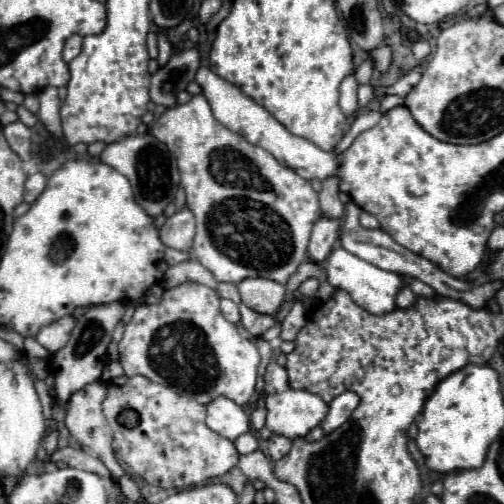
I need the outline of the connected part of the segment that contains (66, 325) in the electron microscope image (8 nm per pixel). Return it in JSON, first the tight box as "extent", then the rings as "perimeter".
{"extent":[36,316,74,354],"perimeter":[[[72,316],[60,318],[60,320],[44,326],[36,334],[36,342],[42,344],[50,354],[56,354],[68,342],[68,336],[70,336],[72,328],[74,328],[74,318]]]}

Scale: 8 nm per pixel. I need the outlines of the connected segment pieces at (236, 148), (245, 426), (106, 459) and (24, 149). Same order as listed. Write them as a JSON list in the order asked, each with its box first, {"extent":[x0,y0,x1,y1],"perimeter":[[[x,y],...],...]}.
[{"extent":[150,94,322,284],"perimeter":[[[198,94],[190,102],[166,110],[152,126],[150,136],[158,138],[178,160],[180,184],[186,190],[186,202],[196,216],[194,256],[204,264],[216,280],[238,284],[244,278],[264,276],[286,284],[290,274],[306,260],[306,248],[314,222],[322,216],[318,206],[318,192],[308,180],[298,176],[292,168],[282,166],[270,152],[246,142],[212,116],[208,100]]]},{"extent":[206,396,250,440],"perimeter":[[[218,396],[216,400],[212,400],[206,406],[206,412],[206,424],[228,440],[236,440],[238,436],[250,432],[250,418],[244,408],[226,396]]]},{"extent":[64,382,124,484],"perimeter":[[[102,382],[88,384],[88,386],[84,386],[82,390],[74,392],[74,394],[70,396],[70,400],[68,400],[68,410],[66,410],[66,420],[64,420],[64,424],[66,424],[68,432],[70,432],[70,436],[72,436],[76,442],[80,442],[80,446],[82,446],[86,452],[98,456],[98,458],[106,464],[106,468],[110,470],[112,482],[116,484],[116,482],[124,476],[124,470],[120,468],[120,464],[118,464],[116,458],[114,458],[112,434],[110,434],[110,430],[108,430],[108,422],[106,422],[106,416],[104,416],[104,412],[102,412],[102,400],[104,400],[104,398],[106,398],[106,384],[102,384]]]},{"extent":[4,120,30,160],"perimeter":[[[20,120],[4,126],[4,136],[10,144],[10,148],[22,158],[28,160],[30,158],[30,128],[26,124],[22,124]]]}]

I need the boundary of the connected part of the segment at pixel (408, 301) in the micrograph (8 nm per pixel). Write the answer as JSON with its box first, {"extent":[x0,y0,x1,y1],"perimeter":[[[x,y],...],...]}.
{"extent":[396,286,416,308],"perimeter":[[[404,286],[404,288],[396,294],[396,306],[398,306],[398,308],[412,306],[412,304],[414,304],[414,298],[416,298],[416,294],[414,294],[408,286]]]}

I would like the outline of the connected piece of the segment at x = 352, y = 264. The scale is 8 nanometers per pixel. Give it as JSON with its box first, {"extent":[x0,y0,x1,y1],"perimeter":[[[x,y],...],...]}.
{"extent":[324,248,404,314],"perimeter":[[[336,248],[330,252],[330,256],[324,262],[326,274],[328,274],[328,282],[334,288],[342,288],[346,290],[354,302],[358,302],[358,306],[362,306],[364,310],[370,310],[370,314],[386,314],[394,308],[394,294],[404,286],[402,278],[394,272],[382,270],[370,262],[360,260],[358,256],[346,252],[344,248]]]}

